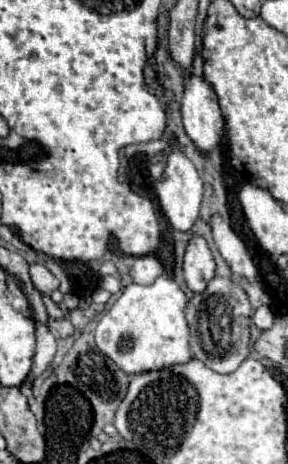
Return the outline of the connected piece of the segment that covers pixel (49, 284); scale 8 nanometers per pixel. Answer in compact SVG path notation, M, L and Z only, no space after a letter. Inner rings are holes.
M34 264L34 266L30 268L30 274L32 274L32 278L34 278L36 288L38 288L42 294L50 294L52 290L56 290L56 288L60 286L60 282L58 282L50 272L46 272L40 264Z

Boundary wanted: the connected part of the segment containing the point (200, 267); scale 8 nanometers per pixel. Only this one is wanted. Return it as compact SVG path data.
M194 234L186 244L184 254L184 280L192 292L206 290L216 274L216 262L204 236Z

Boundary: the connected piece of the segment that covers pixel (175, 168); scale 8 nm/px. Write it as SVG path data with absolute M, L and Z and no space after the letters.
M174 150L168 156L162 178L156 182L160 206L174 230L186 232L192 228L198 218L202 192L202 182L194 164L180 150Z

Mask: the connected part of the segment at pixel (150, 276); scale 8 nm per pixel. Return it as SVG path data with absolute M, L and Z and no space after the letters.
M146 254L146 256L138 256L134 260L134 266L130 268L130 274L134 278L134 282L138 284L150 284L154 282L160 274L164 272L160 260L154 254Z

